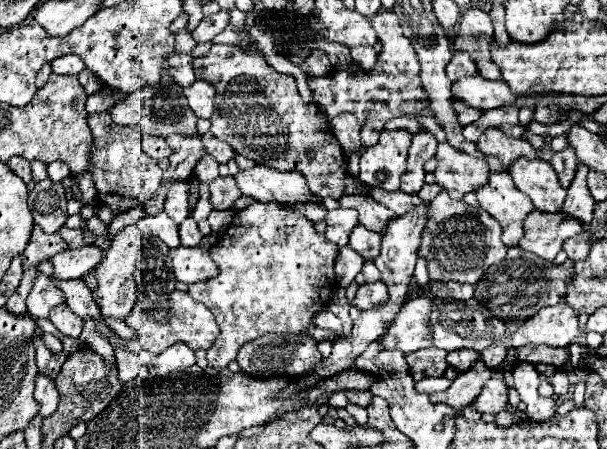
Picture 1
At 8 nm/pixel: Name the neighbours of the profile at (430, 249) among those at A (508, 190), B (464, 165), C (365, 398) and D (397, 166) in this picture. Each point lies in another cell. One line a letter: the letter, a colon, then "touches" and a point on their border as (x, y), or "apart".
A: touches (496, 222)
B: touches (450, 197)
C: apart
D: apart

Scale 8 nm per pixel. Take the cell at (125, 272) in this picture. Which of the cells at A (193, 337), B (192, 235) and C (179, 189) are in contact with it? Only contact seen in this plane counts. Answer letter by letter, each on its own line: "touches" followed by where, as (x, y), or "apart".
A: touches (133, 306)
B: apart
C: apart

